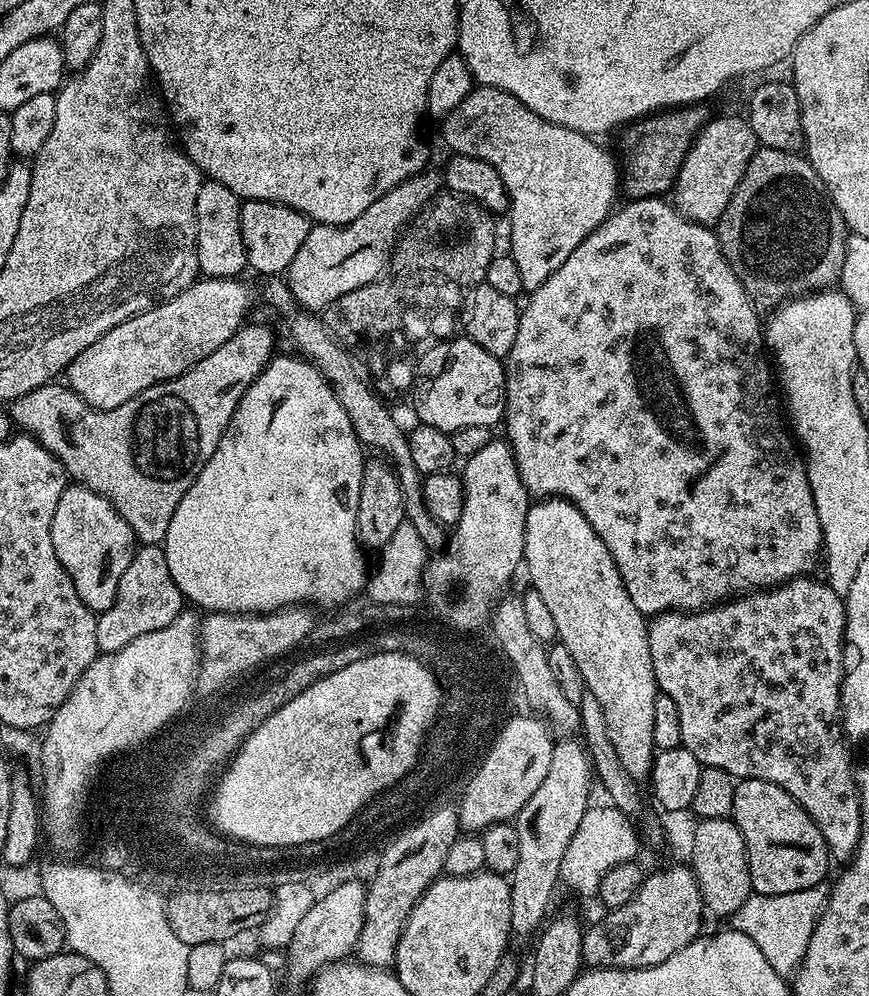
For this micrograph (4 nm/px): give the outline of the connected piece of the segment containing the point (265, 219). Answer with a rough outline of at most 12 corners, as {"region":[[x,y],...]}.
{"region":[[265,200],[243,201],[248,268],[287,273],[313,221]]}

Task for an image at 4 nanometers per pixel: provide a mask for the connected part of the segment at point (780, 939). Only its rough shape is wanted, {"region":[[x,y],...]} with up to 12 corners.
{"region":[[823,887],[753,894],[730,917],[779,976],[800,967]]}

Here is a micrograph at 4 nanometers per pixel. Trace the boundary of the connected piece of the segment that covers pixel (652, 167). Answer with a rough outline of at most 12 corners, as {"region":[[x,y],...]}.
{"region":[[685,106],[623,129],[622,192],[645,200],[675,185],[710,119]]}

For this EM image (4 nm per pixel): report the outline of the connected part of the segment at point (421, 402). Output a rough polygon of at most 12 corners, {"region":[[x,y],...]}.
{"region":[[457,338],[424,360],[415,419],[449,434],[504,418],[501,357]]}

